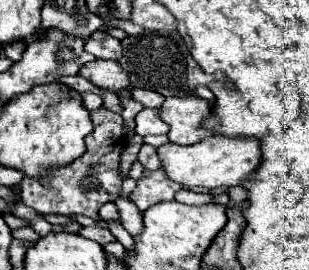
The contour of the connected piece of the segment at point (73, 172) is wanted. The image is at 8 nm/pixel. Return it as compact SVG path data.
M100 106L98 110L90 110L94 130L86 136L86 152L70 164L70 168L62 168L62 172L54 172L54 184L50 188L42 188L42 184L34 184L34 180L20 182L20 202L38 210L40 214L84 214L96 218L98 208L106 202L114 202L120 198L122 176L120 176L120 154L126 142L124 122L120 114L114 114Z

